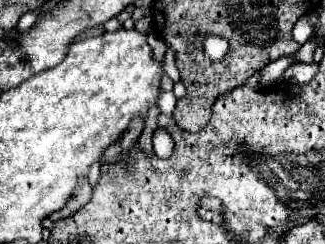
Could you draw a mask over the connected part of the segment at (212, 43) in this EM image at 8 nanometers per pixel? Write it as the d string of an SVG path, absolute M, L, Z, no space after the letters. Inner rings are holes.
M209 35L209 37L205 37L205 41L203 41L203 51L205 51L205 55L207 55L209 59L221 61L221 59L225 57L225 53L227 53L227 41L221 39L221 37Z

